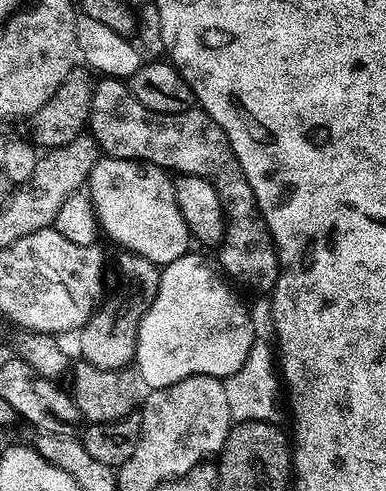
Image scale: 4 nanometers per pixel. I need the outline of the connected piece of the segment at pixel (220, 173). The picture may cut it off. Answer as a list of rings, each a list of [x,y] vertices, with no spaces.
[[[101,77],[94,82],[88,134],[97,142],[100,154],[111,159],[138,159],[154,163],[170,173],[203,177],[219,193],[225,210],[225,238],[219,245],[220,270],[234,284],[242,283],[255,293],[272,292],[277,284],[277,246],[267,229],[267,221],[255,201],[255,193],[227,141],[227,133],[200,109],[168,115],[155,113],[135,101],[128,82]]]

